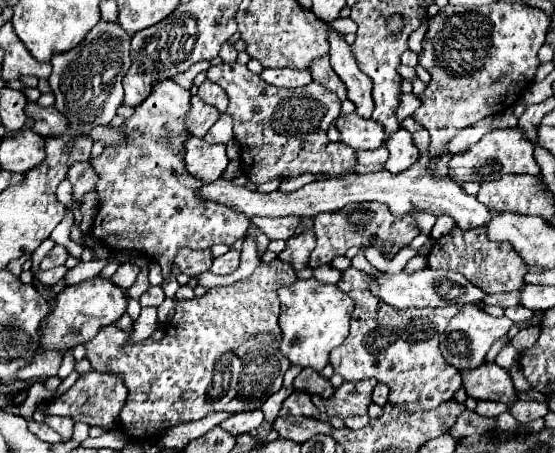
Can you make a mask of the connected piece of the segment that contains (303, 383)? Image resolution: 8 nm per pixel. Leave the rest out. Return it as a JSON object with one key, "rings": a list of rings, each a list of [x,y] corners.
{"rings":[[[304,368],[296,380],[294,380],[294,388],[296,390],[304,390],[308,394],[318,394],[322,398],[330,398],[330,394],[334,392],[334,386],[330,384],[328,378],[324,378],[320,372],[312,370],[312,368]]]}

